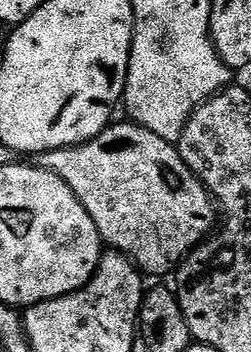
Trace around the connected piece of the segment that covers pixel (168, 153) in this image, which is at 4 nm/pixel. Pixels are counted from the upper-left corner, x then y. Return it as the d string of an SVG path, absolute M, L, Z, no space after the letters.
M132 121L117 122L110 122L86 143L44 151L36 156L36 166L67 181L71 193L75 193L83 209L91 213L91 221L95 221L95 229L99 229L106 248L132 259L137 270L146 276L165 275L169 270L170 274L193 248L213 234L219 223L219 208L199 177L191 173L174 144Z

